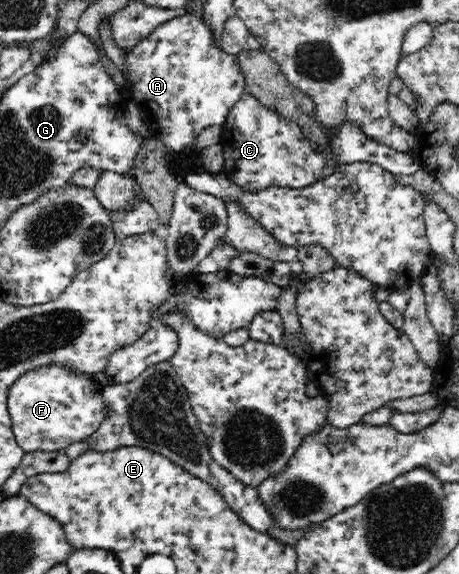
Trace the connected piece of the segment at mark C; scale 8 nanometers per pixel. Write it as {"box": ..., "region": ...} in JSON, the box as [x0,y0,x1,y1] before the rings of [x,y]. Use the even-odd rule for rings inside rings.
{"box":[219,93,326,192],"region":[[[244,93],[240,100],[231,108],[222,132],[219,144],[224,151],[223,174],[231,179],[245,191],[255,192],[268,186],[279,186],[283,188],[303,188],[313,184],[321,178],[326,154],[324,151],[316,150],[309,140],[304,137],[300,127],[279,113],[267,109],[257,97]]]}

